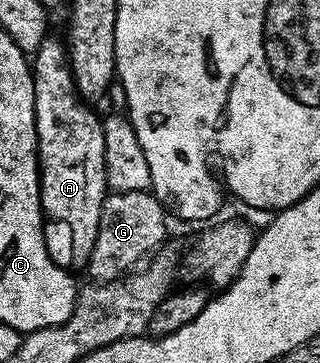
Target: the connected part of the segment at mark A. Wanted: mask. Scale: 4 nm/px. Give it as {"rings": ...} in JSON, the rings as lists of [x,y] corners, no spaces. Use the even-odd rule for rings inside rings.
{"rings":[[[49,37],[41,41],[41,45],[33,53],[33,74],[35,77],[35,132],[37,133],[37,145],[39,146],[39,192],[41,193],[41,205],[43,206],[43,236],[45,245],[49,249],[49,257],[59,267],[68,269],[86,268],[89,257],[93,253],[93,245],[97,241],[97,229],[101,221],[101,205],[107,198],[107,178],[105,177],[105,133],[103,132],[103,119],[95,111],[90,111],[88,104],[79,98],[79,90],[75,88],[75,78],[71,72],[71,63],[67,60],[67,45],[62,38]]]}

